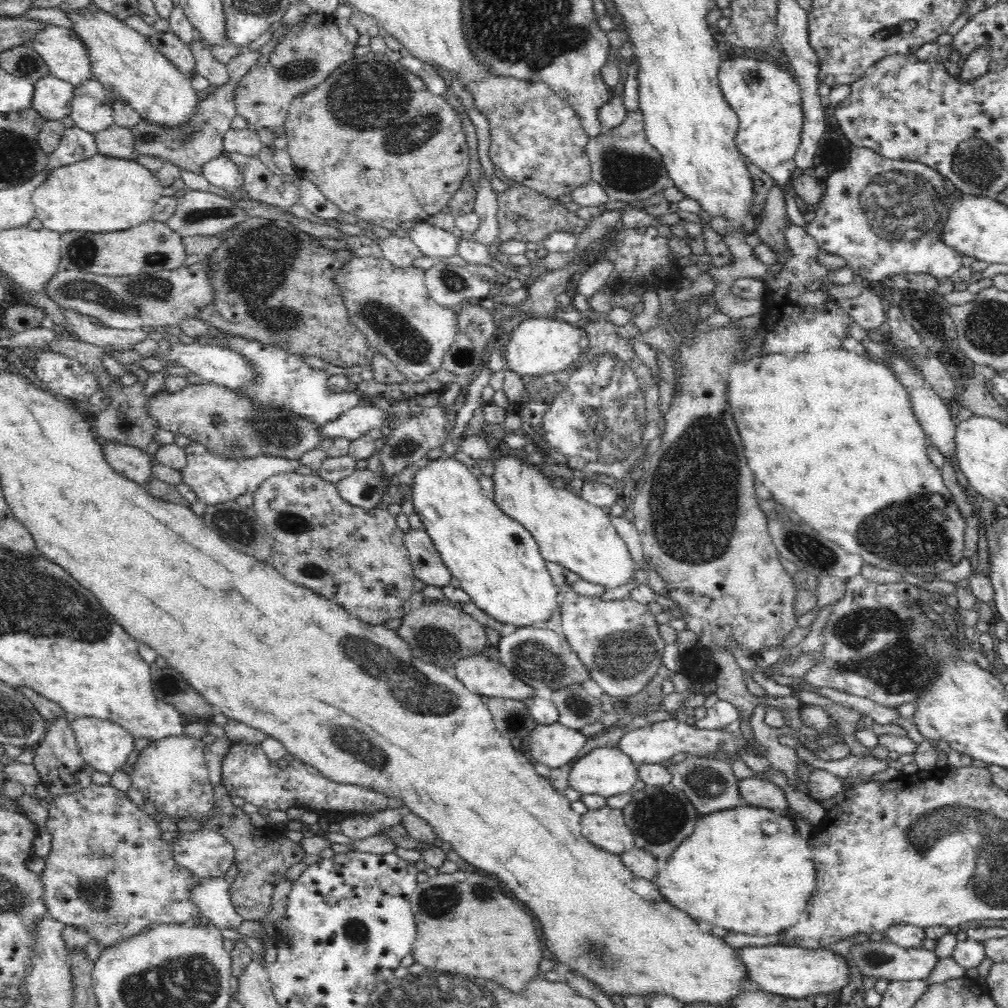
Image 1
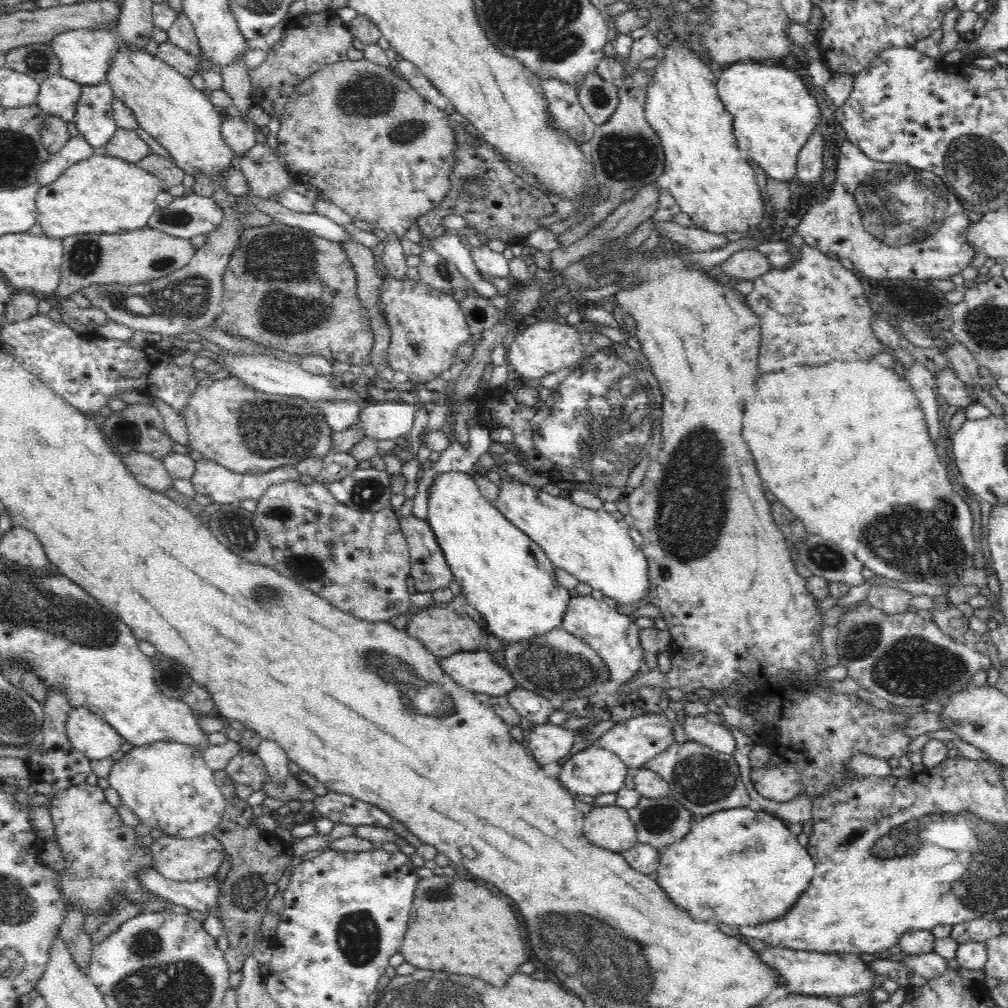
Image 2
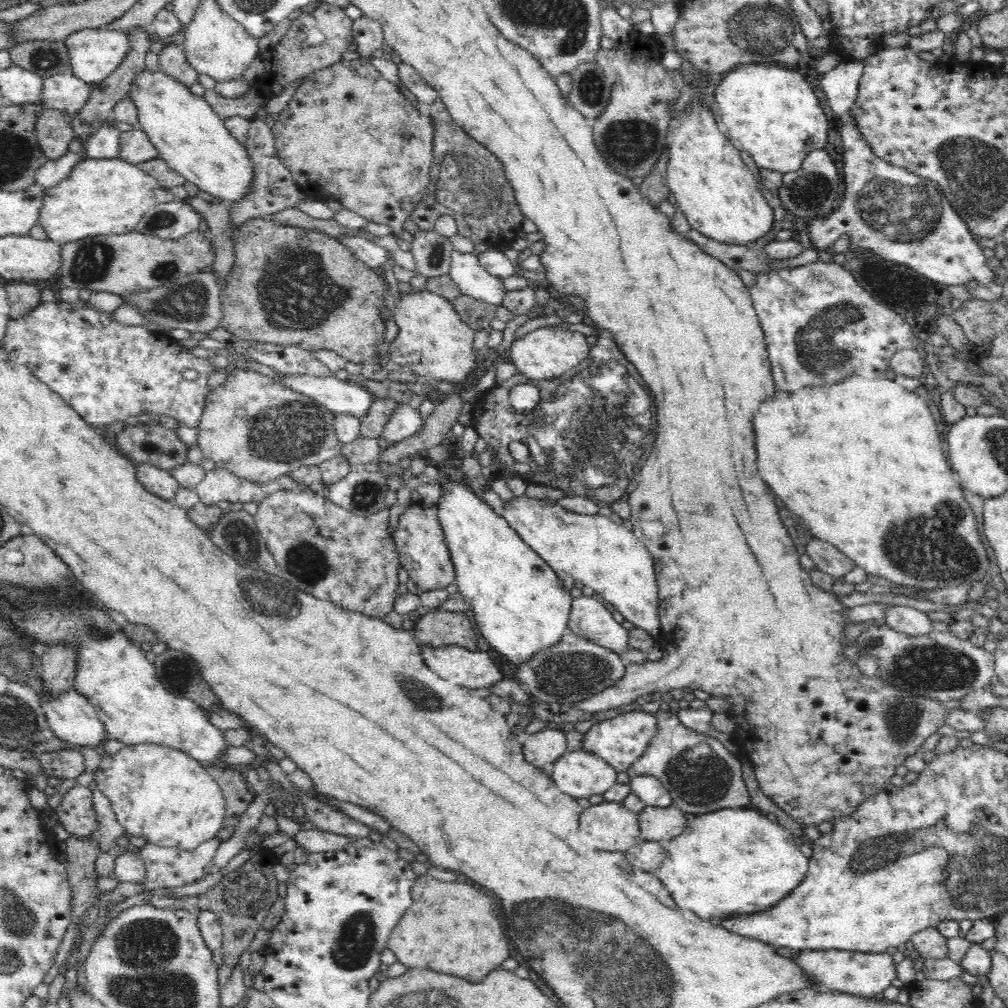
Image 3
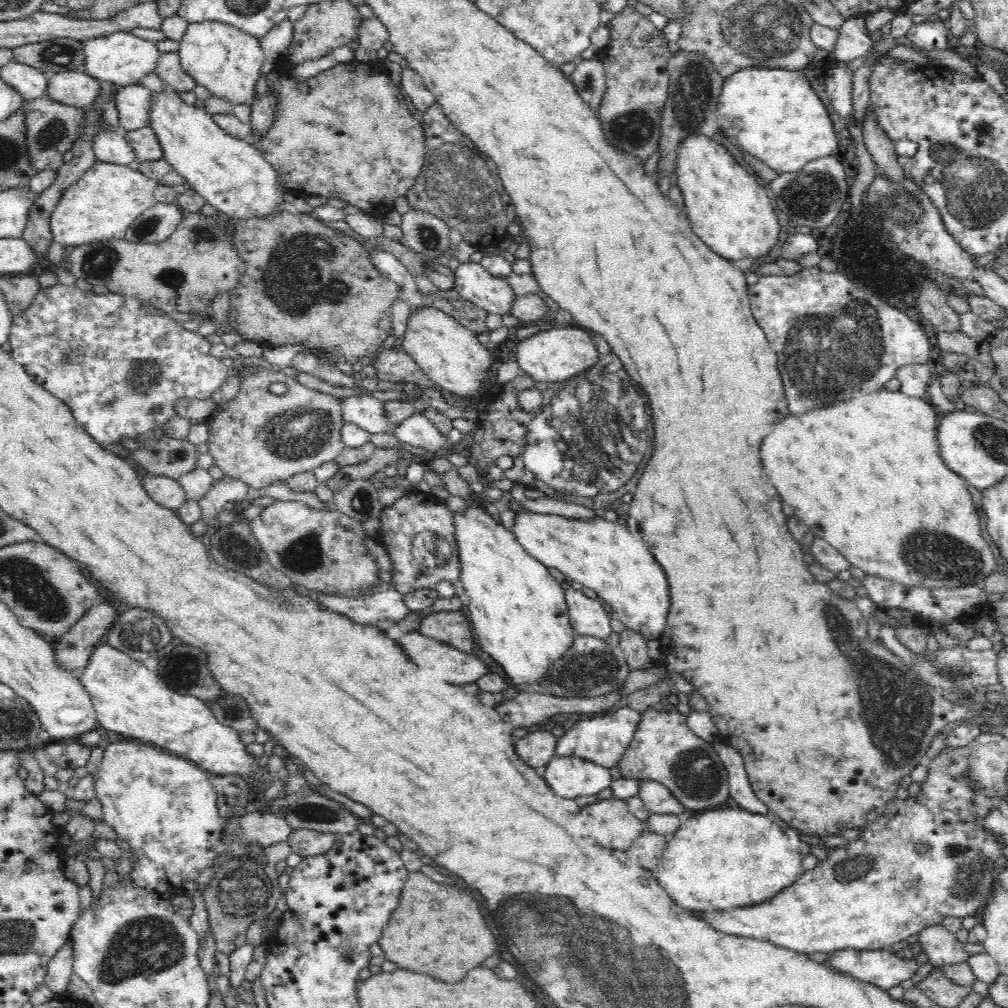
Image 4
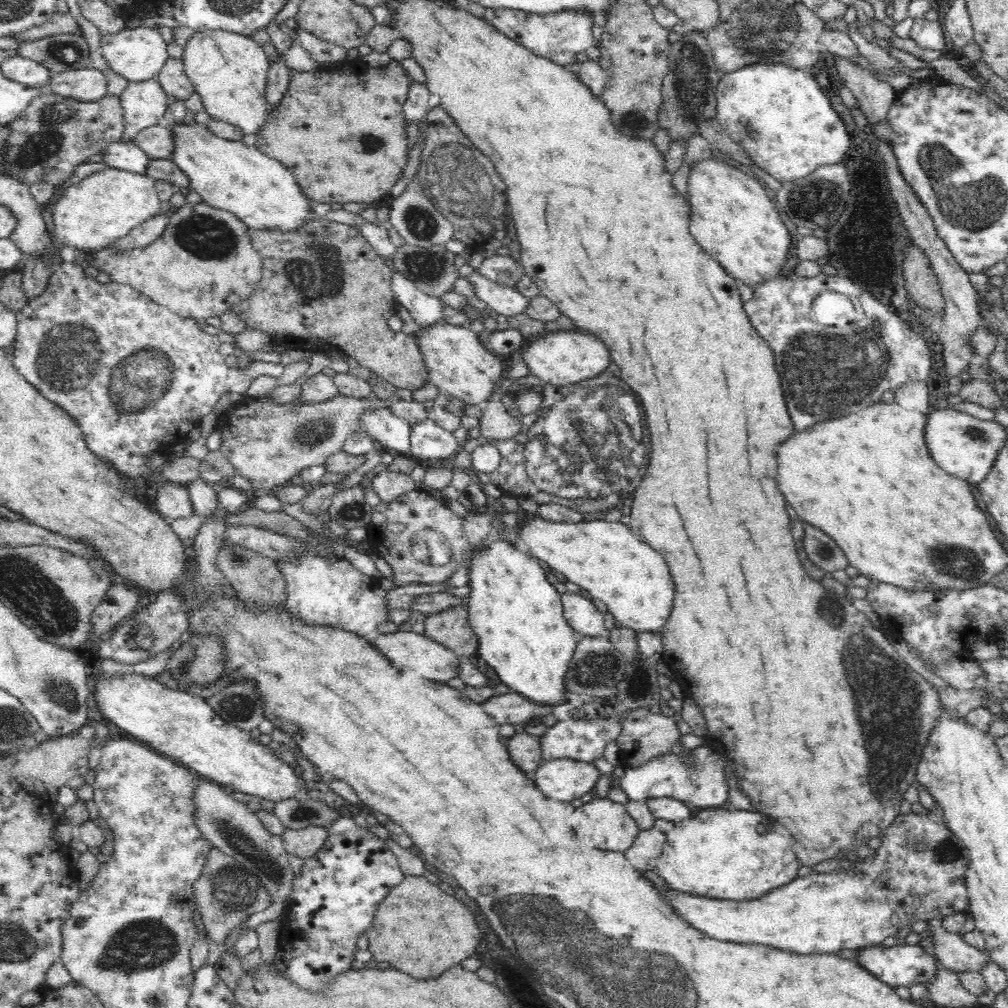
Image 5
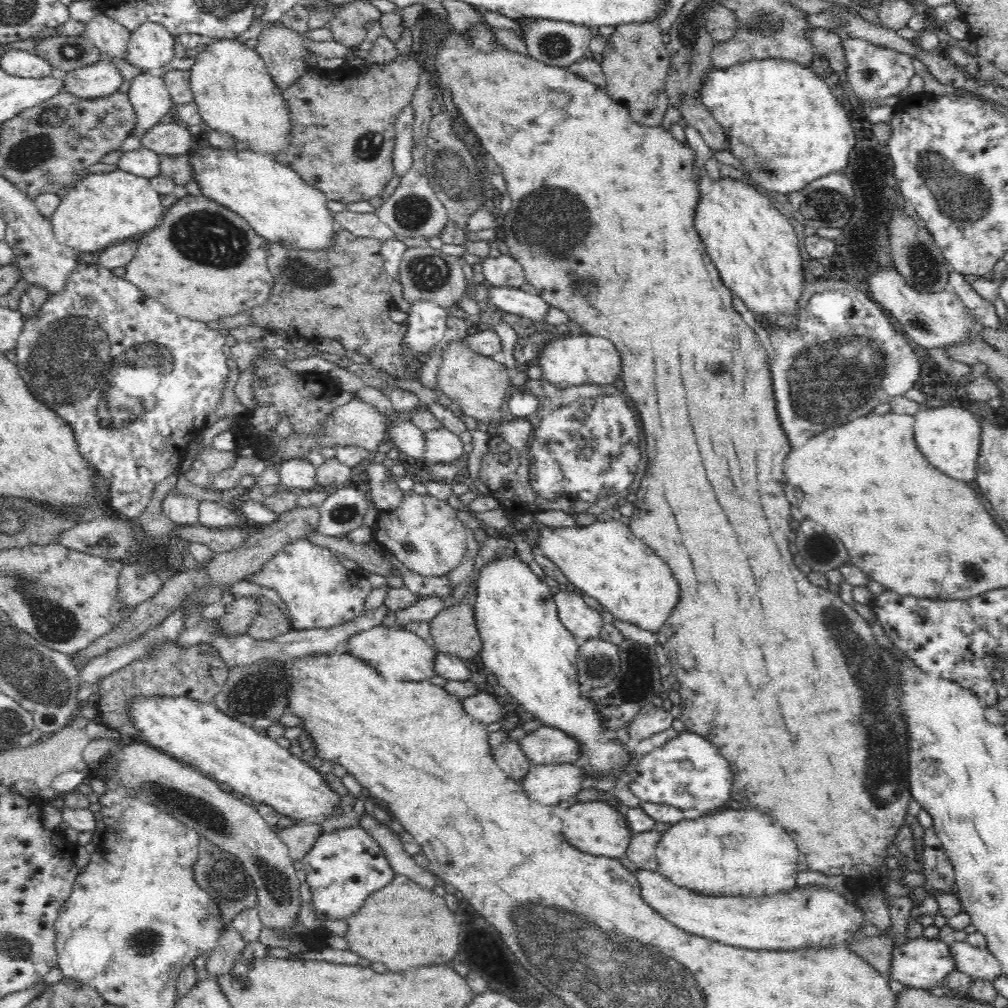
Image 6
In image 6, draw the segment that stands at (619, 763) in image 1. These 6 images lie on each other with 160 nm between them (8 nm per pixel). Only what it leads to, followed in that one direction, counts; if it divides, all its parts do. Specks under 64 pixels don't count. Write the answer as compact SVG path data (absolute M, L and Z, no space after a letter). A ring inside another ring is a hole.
M574 763L533 764L522 782L526 794L544 806L555 806L577 796L584 788L584 767Z

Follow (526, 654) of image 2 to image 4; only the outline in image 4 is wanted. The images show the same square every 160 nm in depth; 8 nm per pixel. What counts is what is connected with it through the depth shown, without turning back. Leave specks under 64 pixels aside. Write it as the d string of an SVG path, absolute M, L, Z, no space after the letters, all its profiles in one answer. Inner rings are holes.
M576 634L572 646L560 660L548 668L546 676L538 682L538 693L557 697L592 698L610 692L620 692L631 670L622 649L614 641L608 642L595 636Z

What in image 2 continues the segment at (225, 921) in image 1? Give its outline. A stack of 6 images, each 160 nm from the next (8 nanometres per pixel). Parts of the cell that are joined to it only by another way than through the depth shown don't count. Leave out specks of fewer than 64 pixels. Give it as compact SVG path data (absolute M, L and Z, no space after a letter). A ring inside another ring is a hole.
M153 868L137 873L141 885L150 892L162 896L188 909L216 915L220 894L216 877L202 878L194 882L176 882L164 878Z

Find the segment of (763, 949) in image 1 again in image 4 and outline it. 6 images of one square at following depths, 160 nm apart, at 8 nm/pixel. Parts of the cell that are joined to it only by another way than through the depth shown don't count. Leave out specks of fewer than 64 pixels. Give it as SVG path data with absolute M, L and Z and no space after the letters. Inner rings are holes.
M888 949L836 951L828 954L826 965L887 991L910 980L919 966L915 958L900 958Z

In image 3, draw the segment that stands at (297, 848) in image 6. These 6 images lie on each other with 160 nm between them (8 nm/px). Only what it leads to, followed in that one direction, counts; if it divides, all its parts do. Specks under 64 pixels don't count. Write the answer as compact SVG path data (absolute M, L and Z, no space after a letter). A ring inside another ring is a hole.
M304 826L300 832L296 832L293 839L297 842L298 846L310 853L346 849L348 844L352 842L352 838L330 832L323 832L308 826Z

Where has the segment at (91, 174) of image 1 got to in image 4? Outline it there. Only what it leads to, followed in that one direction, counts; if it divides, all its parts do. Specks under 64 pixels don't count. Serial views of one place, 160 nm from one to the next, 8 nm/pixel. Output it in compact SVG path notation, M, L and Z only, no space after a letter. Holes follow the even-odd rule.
M96 162L62 195L50 218L54 242L64 246L82 246L98 240L124 236L128 226L156 204L156 180L130 165Z

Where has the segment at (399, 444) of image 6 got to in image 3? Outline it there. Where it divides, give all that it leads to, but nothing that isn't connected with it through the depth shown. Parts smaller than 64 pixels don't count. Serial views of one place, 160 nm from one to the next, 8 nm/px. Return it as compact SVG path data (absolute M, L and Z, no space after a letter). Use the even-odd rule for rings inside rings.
M310 374L274 376L273 380L281 382L294 392L300 392L318 404L331 410L336 415L345 414L362 419L368 414L375 399L368 390L357 385L338 380L333 375L327 378Z

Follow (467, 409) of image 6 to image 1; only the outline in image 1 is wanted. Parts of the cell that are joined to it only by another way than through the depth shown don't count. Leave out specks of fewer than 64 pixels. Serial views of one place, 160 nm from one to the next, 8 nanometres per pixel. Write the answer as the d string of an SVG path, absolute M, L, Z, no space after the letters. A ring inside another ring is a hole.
M347 235L342 238L312 238L312 243L329 249L351 250L353 255L345 262L334 276L334 283L340 287L344 303L348 309L351 322L367 337L374 352L380 352L396 366L406 381L421 382L431 379L431 375L443 368L443 359L454 345L458 335L458 318L456 309L446 309L438 305L425 285L425 270L414 267L396 268L384 258L381 246L373 235Z

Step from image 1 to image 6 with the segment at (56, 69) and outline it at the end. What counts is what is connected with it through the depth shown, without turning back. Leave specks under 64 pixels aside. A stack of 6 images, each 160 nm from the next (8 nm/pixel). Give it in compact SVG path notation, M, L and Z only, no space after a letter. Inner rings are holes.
M148 21L130 34L126 61L144 73L157 73L174 58L174 38L162 24Z

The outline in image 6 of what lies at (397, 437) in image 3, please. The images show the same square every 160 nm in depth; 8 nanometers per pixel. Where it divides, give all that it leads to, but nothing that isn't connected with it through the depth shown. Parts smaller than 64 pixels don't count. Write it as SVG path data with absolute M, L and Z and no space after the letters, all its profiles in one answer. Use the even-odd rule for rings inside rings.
M445 427L424 432L424 437L424 461L430 465L457 462L464 454L462 440Z

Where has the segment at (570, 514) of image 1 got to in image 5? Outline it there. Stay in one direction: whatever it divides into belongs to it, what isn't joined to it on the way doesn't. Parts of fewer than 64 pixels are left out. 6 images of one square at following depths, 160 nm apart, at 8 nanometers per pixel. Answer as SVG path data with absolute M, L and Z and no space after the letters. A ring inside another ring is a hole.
M539 515L523 520L520 524L518 538L526 543L536 559L543 560L553 570L561 572L565 580L574 582L580 589L588 591L592 598L602 600L607 610L612 613L619 626L636 632L658 632L667 623L674 604L674 582L668 572L664 558L638 540L630 532L630 527L619 520L582 520L577 523L550 522Z

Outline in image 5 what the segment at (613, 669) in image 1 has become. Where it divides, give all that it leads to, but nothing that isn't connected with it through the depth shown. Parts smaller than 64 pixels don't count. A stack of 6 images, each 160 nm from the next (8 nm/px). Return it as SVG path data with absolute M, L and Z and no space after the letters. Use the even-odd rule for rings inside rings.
M566 592L561 596L563 615L577 637L604 637L609 631L604 624L604 614L582 595Z

